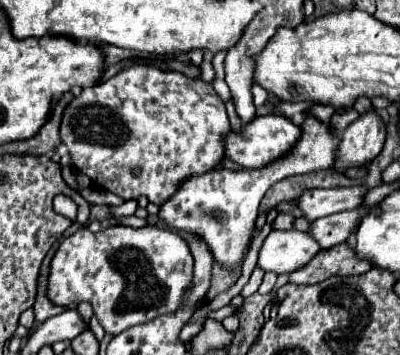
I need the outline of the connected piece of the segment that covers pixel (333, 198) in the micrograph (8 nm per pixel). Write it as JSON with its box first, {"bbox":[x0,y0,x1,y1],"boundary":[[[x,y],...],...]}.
{"bbox":[298,185,368,221],"boundary":[[[364,185],[354,187],[334,187],[334,189],[312,189],[298,197],[298,207],[304,211],[308,221],[326,217],[340,211],[350,211],[362,205],[368,189]]]}

